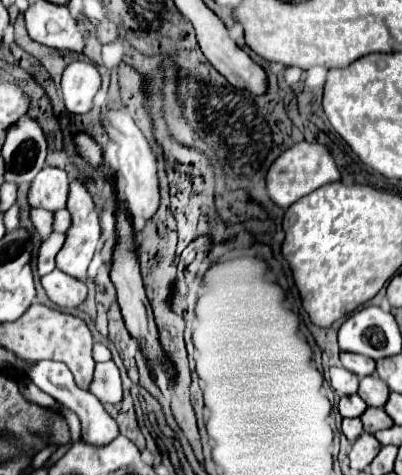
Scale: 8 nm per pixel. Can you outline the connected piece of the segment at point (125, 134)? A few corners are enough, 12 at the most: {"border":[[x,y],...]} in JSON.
{"border":[[101,111],[131,213],[159,207],[157,161],[125,111]]}

